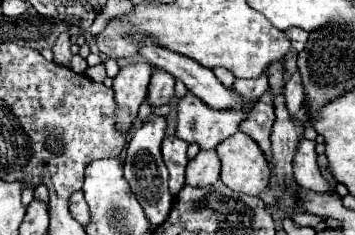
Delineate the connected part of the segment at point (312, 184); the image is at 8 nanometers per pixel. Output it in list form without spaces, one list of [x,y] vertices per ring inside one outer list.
[[[298,139],[298,149],[294,157],[294,177],[302,189],[324,193],[330,189],[328,181],[322,177],[318,165],[316,165],[316,141]]]

